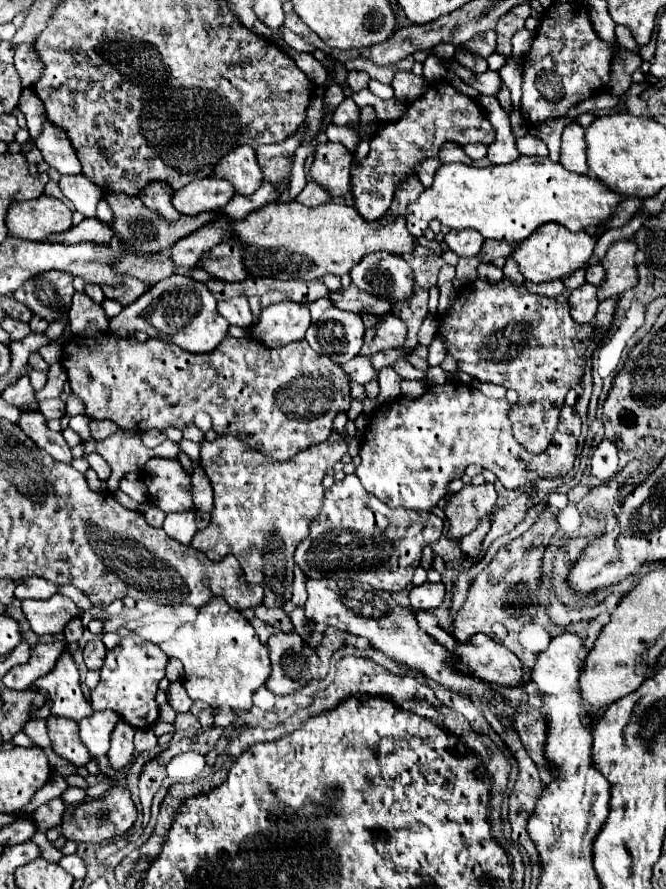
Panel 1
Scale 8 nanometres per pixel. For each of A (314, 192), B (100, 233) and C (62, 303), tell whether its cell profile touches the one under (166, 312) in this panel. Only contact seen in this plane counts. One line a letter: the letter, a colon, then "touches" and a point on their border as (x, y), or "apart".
A: apart
B: apart
C: apart

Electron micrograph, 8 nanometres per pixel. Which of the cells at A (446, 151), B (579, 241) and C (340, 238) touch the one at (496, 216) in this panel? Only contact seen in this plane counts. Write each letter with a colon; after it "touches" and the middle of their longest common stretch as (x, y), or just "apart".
A: touches (457, 162)
B: touches (548, 223)
C: touches (406, 213)

